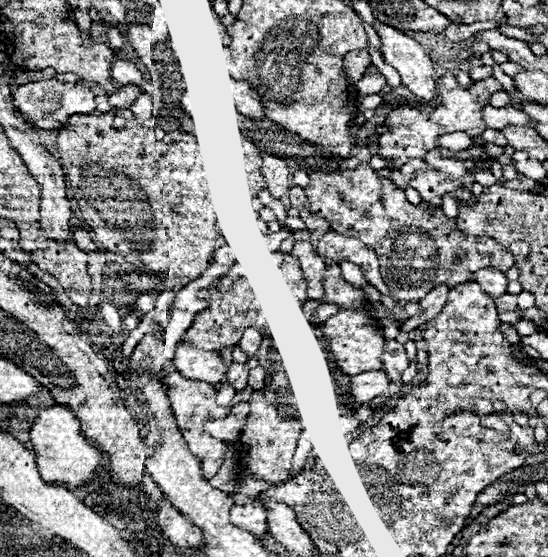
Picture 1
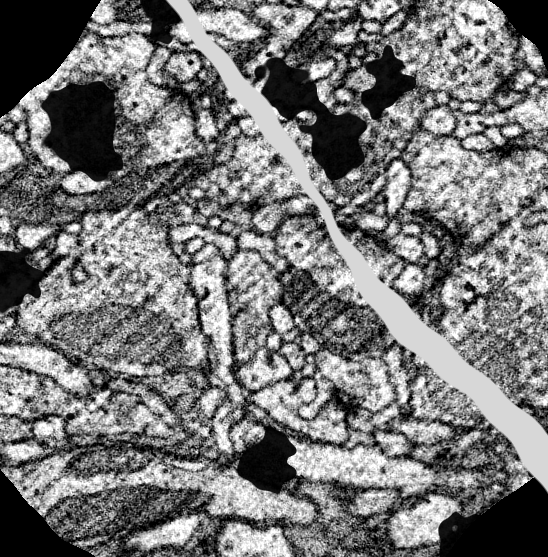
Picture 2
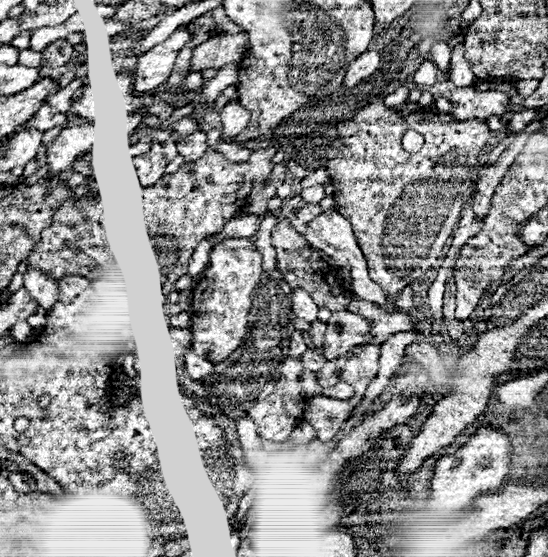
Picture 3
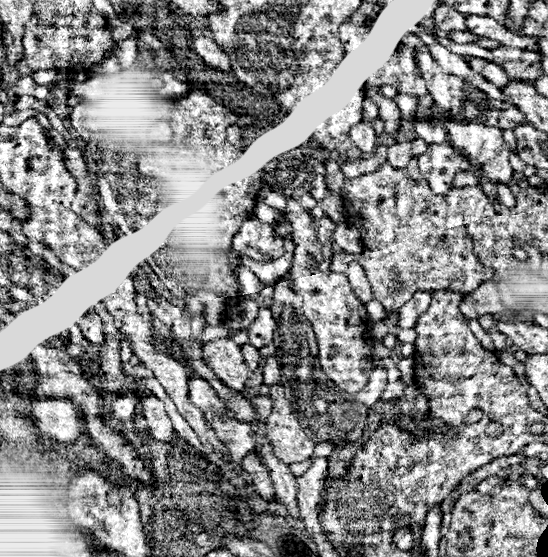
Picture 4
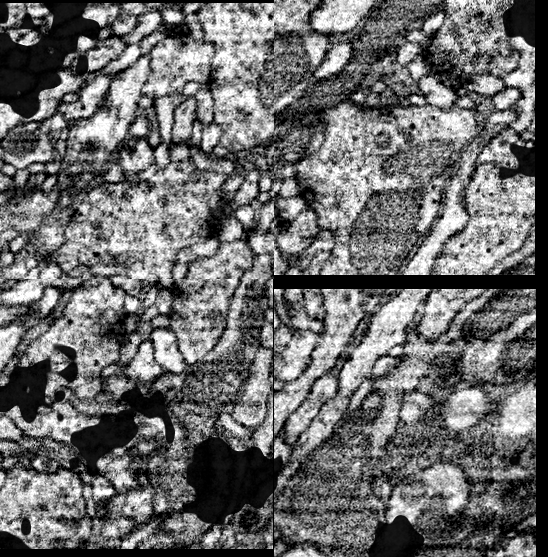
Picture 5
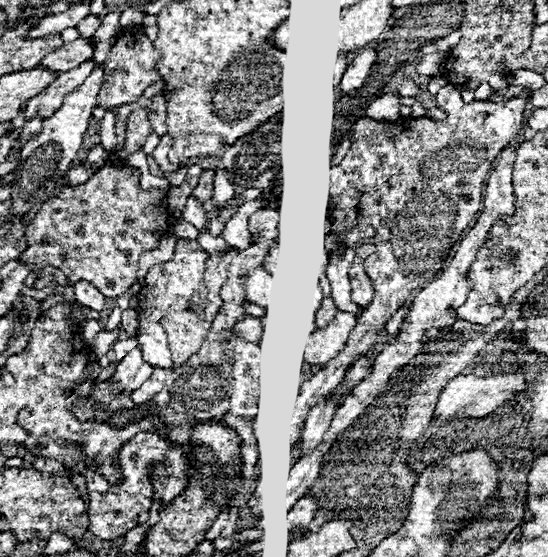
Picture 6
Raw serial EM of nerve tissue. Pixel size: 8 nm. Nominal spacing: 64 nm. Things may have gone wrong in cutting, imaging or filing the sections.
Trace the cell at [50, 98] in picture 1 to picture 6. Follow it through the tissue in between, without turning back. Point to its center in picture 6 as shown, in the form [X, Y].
[448, 98]

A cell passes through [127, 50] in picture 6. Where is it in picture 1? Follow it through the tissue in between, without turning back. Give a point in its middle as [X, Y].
[367, 86]

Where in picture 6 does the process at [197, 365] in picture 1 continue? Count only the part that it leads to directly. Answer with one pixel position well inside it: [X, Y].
[319, 348]

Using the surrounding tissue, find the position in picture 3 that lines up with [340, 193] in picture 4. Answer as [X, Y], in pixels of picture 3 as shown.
[251, 180]

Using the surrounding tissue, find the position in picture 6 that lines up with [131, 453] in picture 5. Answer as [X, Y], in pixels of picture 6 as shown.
[126, 453]

